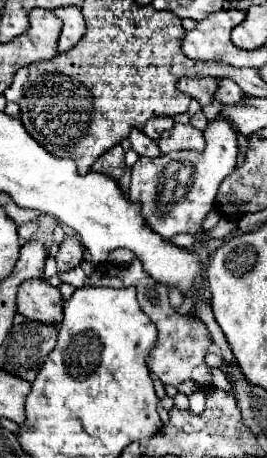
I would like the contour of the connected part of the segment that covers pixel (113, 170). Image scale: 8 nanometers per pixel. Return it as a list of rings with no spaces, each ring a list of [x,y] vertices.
[[[113,146],[103,156],[99,156],[93,164],[93,172],[107,174],[113,180],[119,180],[123,170],[125,170],[125,150],[121,146]]]

